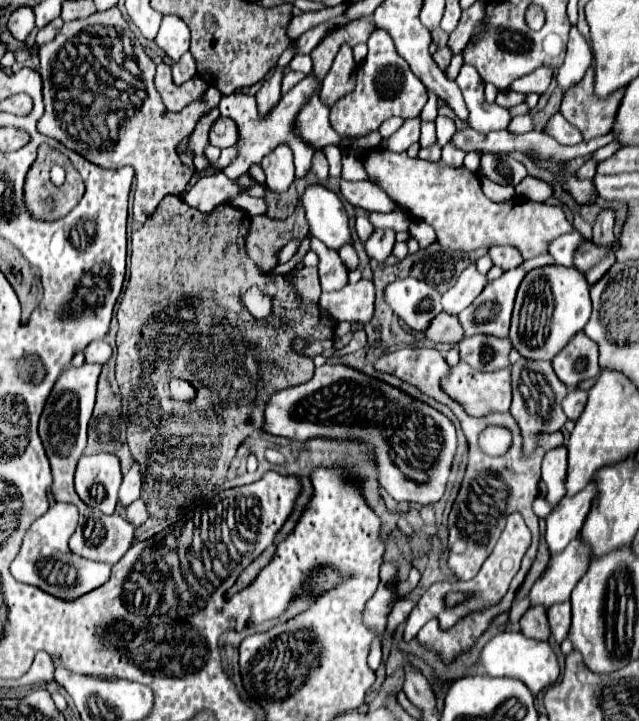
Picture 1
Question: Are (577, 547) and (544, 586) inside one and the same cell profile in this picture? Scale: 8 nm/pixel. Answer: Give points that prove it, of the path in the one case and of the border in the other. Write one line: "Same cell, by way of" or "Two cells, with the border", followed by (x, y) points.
Same cell, by way of (561, 569)

